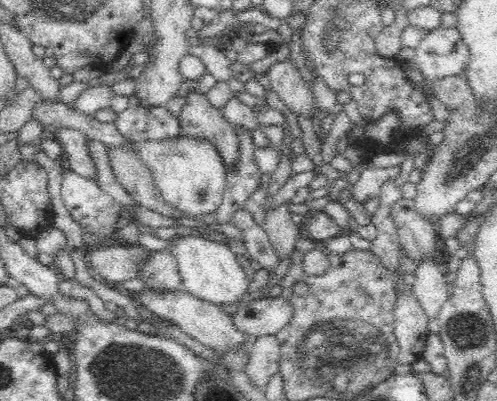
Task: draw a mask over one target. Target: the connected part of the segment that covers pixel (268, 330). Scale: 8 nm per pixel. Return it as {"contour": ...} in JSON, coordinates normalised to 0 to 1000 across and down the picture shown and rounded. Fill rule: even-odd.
{"contour":[[[507,746],[467,786],[467,815],[491,840],[551,840],[588,796],[584,756],[571,746]]]}

